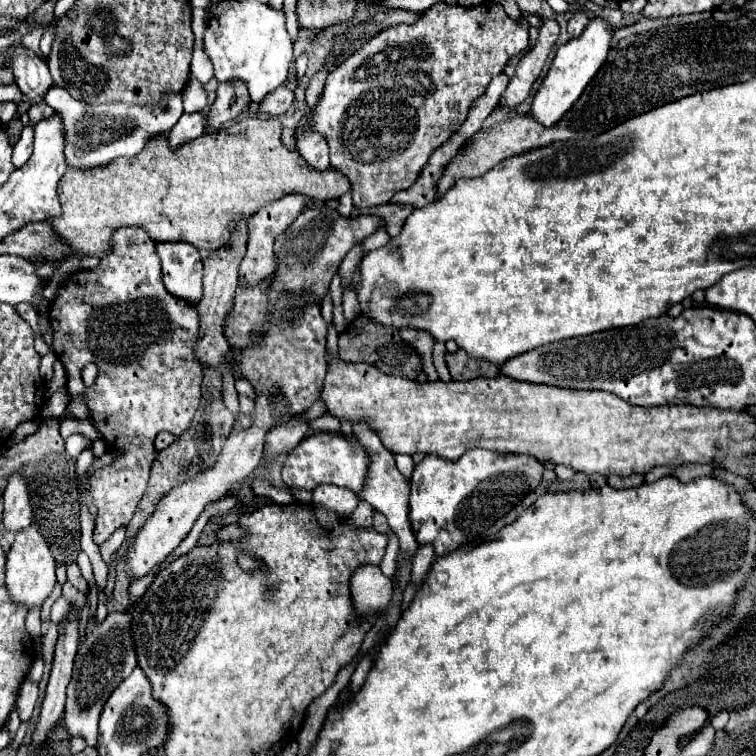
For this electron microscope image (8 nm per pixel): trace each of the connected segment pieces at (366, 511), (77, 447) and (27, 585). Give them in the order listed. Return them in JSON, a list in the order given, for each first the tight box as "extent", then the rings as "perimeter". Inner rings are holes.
[{"extent":[349,502,375,530],"perimeter":[[[359,502],[359,506],[355,508],[355,512],[349,516],[349,524],[355,528],[355,530],[365,530],[365,528],[371,528],[373,526],[373,512],[375,508],[367,502]]]},{"extent":[65,434,91,458],"perimeter":[[[74,434],[65,440],[65,450],[71,458],[77,458],[89,446],[91,446],[91,442],[87,438],[83,438],[81,434]]]},{"extent":[7,526,55,610],"perimeter":[[[35,526],[25,528],[23,532],[19,532],[15,536],[15,542],[7,554],[7,592],[11,596],[11,600],[17,606],[25,606],[27,610],[31,608],[39,608],[47,596],[53,592],[55,586],[55,562],[51,558],[51,552],[43,540],[43,536],[39,534],[39,530]]]}]

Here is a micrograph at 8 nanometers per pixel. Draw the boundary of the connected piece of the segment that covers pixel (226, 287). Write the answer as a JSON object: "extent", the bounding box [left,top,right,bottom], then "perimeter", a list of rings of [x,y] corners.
{"extent":[197,216,247,418],"perimeter":[[[243,216],[237,226],[231,232],[229,244],[219,248],[217,252],[211,252],[209,256],[203,258],[203,298],[199,302],[199,316],[201,316],[201,328],[199,328],[199,340],[197,340],[197,356],[205,366],[215,366],[223,372],[225,376],[225,400],[227,400],[227,410],[237,418],[239,416],[239,398],[235,392],[235,374],[227,368],[223,356],[229,350],[227,336],[225,336],[225,320],[231,314],[233,300],[235,300],[235,288],[237,288],[237,268],[245,252],[247,244],[247,218]]]}

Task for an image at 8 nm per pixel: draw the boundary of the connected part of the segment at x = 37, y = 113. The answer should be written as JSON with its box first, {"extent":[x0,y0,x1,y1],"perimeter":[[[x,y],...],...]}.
{"extent":[29,102,53,124],"perimeter":[[[37,102],[37,104],[33,104],[31,108],[29,108],[29,120],[31,120],[31,124],[37,124],[39,120],[43,120],[43,118],[47,118],[47,116],[51,116],[53,114],[53,108],[51,106],[47,106],[45,102]]]}

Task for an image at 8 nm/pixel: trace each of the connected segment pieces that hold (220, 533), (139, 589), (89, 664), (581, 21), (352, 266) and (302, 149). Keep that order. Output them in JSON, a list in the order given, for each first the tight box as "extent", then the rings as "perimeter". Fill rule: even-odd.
[{"extent":[215,522,246,540],"perimeter":[[[237,522],[225,525],[215,533],[217,540],[235,540],[241,539],[246,534],[245,530]]]},{"extent":[129,564,160,602],"perimeter":[[[160,564],[155,566],[153,570],[145,577],[133,582],[129,588],[129,599],[130,602],[137,601],[140,597],[145,594],[147,588],[155,579],[155,576],[158,574],[160,569]]]},{"extent":[65,612,135,748],"perimeter":[[[113,612],[105,618],[103,624],[93,624],[87,632],[85,644],[79,648],[75,656],[73,678],[67,686],[67,704],[65,704],[65,728],[71,738],[85,740],[85,746],[93,748],[97,744],[97,722],[103,710],[103,704],[111,696],[111,692],[133,672],[135,664],[135,648],[129,630],[131,616],[129,612]]]},{"extent":[567,12,589,38],"perimeter":[[[575,12],[573,18],[569,18],[569,24],[567,24],[567,32],[569,32],[569,36],[571,36],[571,38],[577,38],[577,36],[583,32],[583,28],[587,26],[587,22],[589,22],[587,14],[583,14],[583,12]]]},{"extent":[339,244,363,290],"perimeter":[[[355,244],[355,246],[347,252],[347,256],[343,258],[341,268],[339,268],[339,276],[341,276],[341,286],[343,286],[343,290],[347,290],[347,288],[351,286],[351,278],[353,278],[355,270],[357,270],[357,264],[359,264],[361,256],[363,256],[363,244]]]},{"extent":[297,130,329,172],"perimeter":[[[311,130],[297,132],[297,150],[311,168],[319,172],[329,170],[329,152],[323,136],[315,136]]]}]

